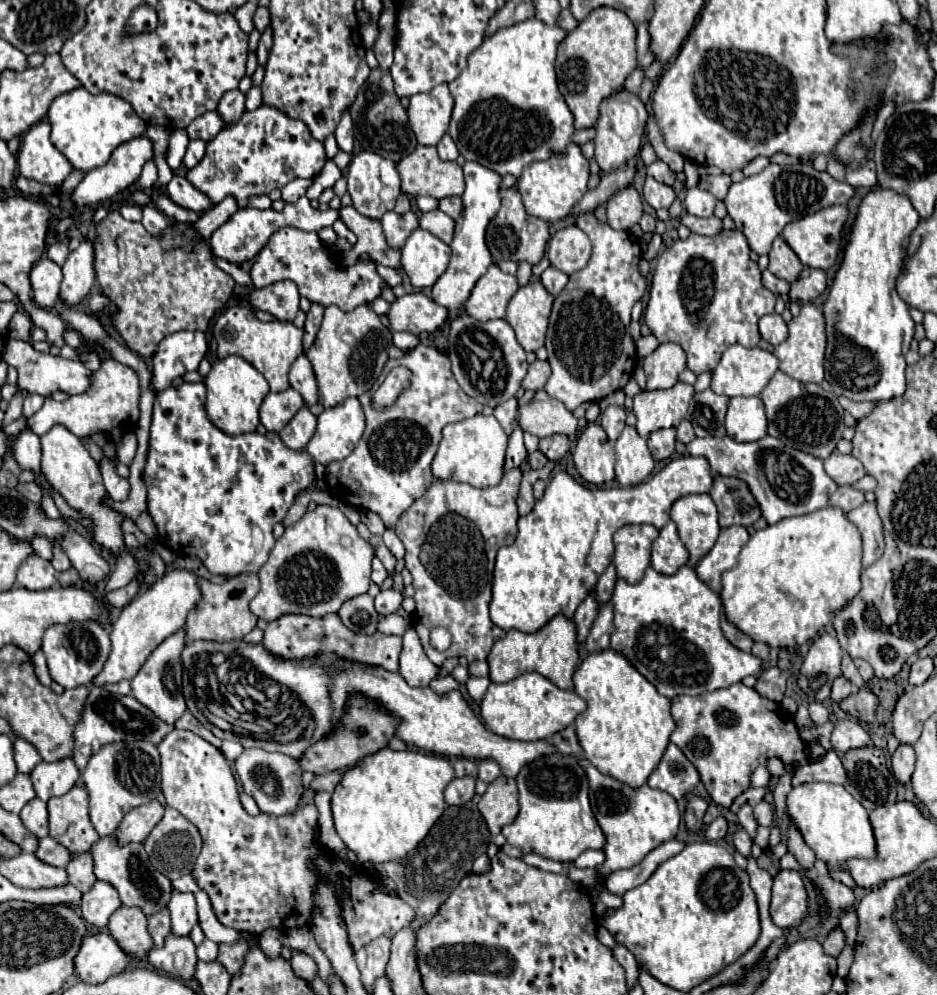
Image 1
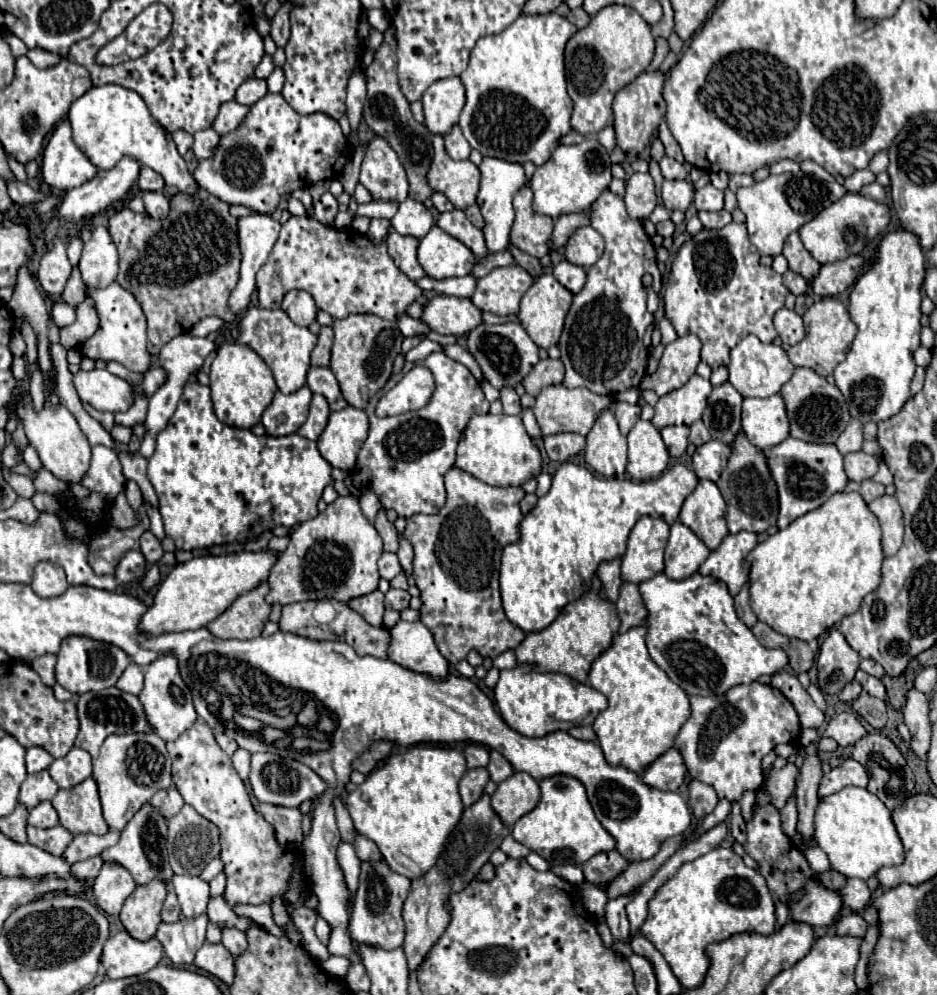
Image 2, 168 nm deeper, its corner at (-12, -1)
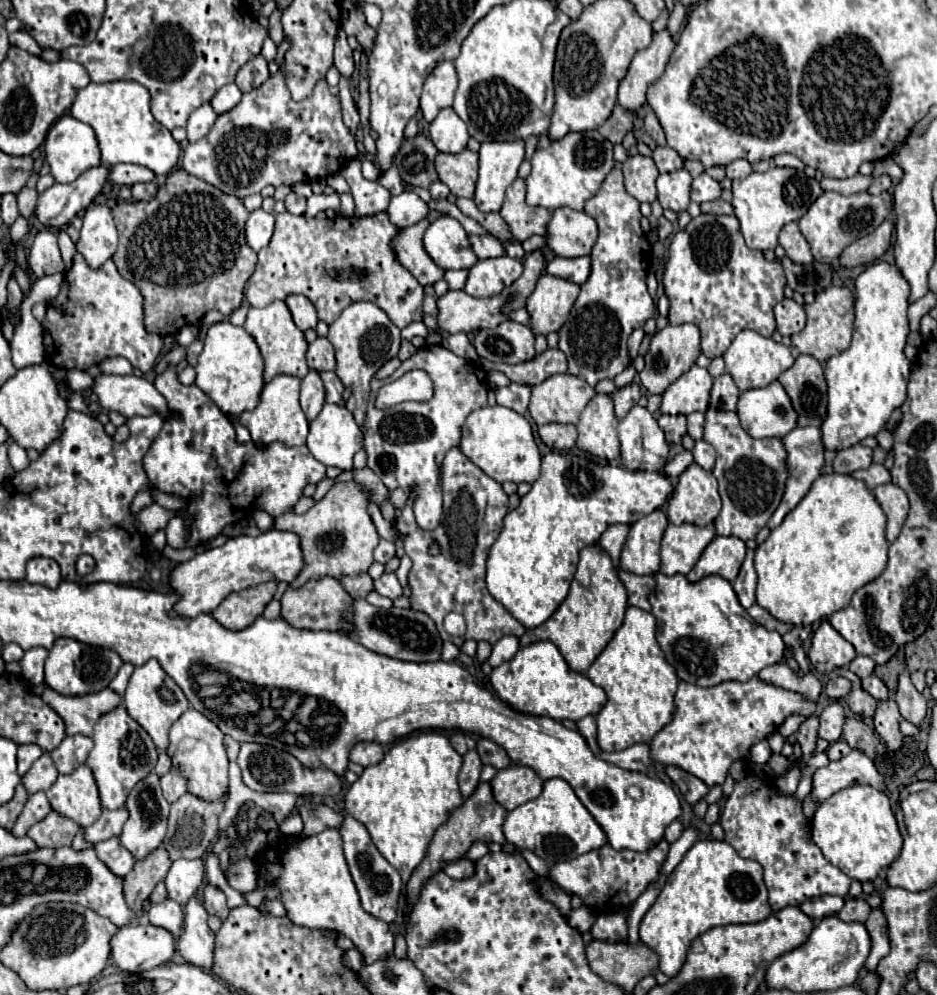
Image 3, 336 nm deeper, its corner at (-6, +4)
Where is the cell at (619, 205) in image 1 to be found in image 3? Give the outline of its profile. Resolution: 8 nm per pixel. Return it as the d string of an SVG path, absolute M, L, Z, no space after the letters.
M643 155L629 157L623 163L623 175L625 175L627 193L633 195L637 201L653 203L657 199L655 179L657 179L659 171L651 157L643 157Z

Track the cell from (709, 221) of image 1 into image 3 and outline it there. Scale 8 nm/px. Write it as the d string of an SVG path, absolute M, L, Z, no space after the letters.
M715 199L715 201L709 201L709 203L701 203L701 211L703 213L711 213L711 215L733 215L731 203L727 203L723 199Z

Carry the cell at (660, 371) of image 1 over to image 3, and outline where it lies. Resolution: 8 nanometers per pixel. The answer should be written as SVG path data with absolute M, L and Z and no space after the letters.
M681 323L681 325L667 325L661 331L657 331L651 337L649 351L645 353L645 367L639 373L643 387L649 393L665 393L665 389L675 383L685 371L691 369L691 365L697 361L701 353L699 347L699 327L693 323Z

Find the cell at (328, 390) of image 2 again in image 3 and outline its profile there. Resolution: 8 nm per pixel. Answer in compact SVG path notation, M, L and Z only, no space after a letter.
M321 373L321 379L323 379L323 385L325 385L325 401L327 403L337 403L337 405L343 405L343 383L341 379L335 375L335 373Z

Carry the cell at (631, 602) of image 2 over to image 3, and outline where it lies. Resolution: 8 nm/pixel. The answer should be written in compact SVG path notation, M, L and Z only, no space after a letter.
M619 571L619 579L627 587L629 593L629 605L639 607L643 611L649 611L649 595L653 593L655 587L655 577L653 575L633 575L629 571Z

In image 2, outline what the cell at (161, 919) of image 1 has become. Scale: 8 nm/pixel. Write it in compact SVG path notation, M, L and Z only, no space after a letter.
M169 892L167 898L165 898L165 904L163 904L163 910L161 910L161 918L163 922L171 924L171 922L177 922L181 918L181 908L179 908L179 900L175 896L175 892Z

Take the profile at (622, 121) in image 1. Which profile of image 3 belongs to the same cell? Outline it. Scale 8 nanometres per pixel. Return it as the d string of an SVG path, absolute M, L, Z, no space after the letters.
M663 29L659 33L653 33L653 41L647 49L635 53L635 57L629 65L629 71L619 85L617 101L625 109L637 111L645 103L647 87L661 77L661 73L667 65L667 59L673 53L673 47L675 47L675 41L673 41L671 33L667 29Z

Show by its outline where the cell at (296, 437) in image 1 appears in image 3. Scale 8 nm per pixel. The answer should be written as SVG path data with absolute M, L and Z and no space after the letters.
M309 369L309 373L301 379L301 409L309 421L313 421L319 415L323 403L325 403L325 389L321 375L315 369Z

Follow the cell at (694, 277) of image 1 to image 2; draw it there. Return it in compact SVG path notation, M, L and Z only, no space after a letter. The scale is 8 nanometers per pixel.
M731 222L721 230L701 230L679 248L663 302L665 316L675 326L677 336L695 334L703 344L701 360L717 370L729 364L729 350L747 334L755 334L763 344L777 336L773 314L785 306L787 294L781 276L759 264L759 252L749 240L747 226Z

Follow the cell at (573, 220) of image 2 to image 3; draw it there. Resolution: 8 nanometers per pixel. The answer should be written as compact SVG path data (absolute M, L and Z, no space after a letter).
M533 251L533 253L529 253L525 257L525 269L523 269L521 277L515 283L511 283L509 287L505 287L499 295L475 299L475 297L467 295L465 291L447 291L443 297L437 299L437 309L439 309L437 321L439 321L439 325L447 333L459 333L459 331L471 333L471 331L479 331L479 329L493 329L493 327L497 327L499 323L509 319L509 313L525 307L529 295L535 289L535 283L539 279L539 275L543 273L543 267L545 267L543 253L541 251Z

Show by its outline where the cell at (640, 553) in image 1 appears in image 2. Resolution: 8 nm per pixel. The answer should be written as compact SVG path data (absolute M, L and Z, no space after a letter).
M643 516L631 530L627 552L621 560L623 582L641 584L663 572L663 552L669 538L669 526L661 518Z

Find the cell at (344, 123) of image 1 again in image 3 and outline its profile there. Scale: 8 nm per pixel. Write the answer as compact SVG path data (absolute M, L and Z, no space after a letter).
M343 29L337 31L335 37L335 67L339 69L341 75L351 77L351 73L355 71L355 63L353 63L353 49L347 43L347 35Z

